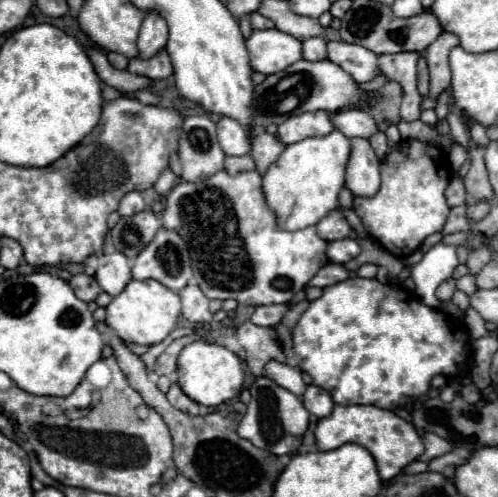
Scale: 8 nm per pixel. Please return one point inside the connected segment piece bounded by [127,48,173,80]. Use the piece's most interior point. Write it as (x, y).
(159, 66)

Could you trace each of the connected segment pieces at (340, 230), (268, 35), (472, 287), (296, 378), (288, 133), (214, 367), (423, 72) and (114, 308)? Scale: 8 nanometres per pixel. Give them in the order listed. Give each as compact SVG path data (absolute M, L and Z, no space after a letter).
M335 210L335 212L331 212L327 218L323 218L323 220L317 224L317 232L319 232L319 236L323 236L323 240L333 242L333 240L347 238L347 236L351 234L351 226L349 226L349 222L345 220L343 212Z
M275 28L253 30L251 38L247 40L247 50L251 54L253 70L265 76L283 72L283 68L289 68L303 58L301 42Z
M467 274L467 276L463 276L463 278L457 282L457 288L459 288L461 292L465 292L467 296L475 294L475 292L479 290L477 284L475 284L475 274Z
M269 362L265 366L265 374L275 380L279 386L287 388L289 392L293 392L295 396L301 396L305 392L305 382L301 378L301 372L287 366L287 364L281 364L281 362Z
M323 110L319 112L303 112L303 116L289 116L279 126L279 140L283 144L293 144L305 140L309 136L325 136L333 130L331 116Z
M199 340L183 348L179 356L179 366L177 366L177 382L191 400L203 406L215 408L239 396L241 386L243 386L243 366L241 366L241 360L231 350L219 344Z
M425 58L419 60L419 74L417 74L417 88L421 96L429 94L429 70L427 70L427 62Z
M131 280L127 288L111 300L107 306L107 326L117 330L117 336L123 342L135 342L143 346L153 346L163 342L169 332L177 326L181 314L181 300L167 286L157 280Z

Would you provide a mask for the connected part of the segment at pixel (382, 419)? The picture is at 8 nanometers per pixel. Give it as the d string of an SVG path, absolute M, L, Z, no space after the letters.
M357 404L335 406L331 416L319 420L319 424L315 428L315 438L317 438L319 450L335 450L349 442L355 442L355 444L367 448L373 454L373 458L377 460L383 480L395 478L407 464L415 462L425 452L423 440L411 422L399 418L391 410L383 410L383 408L375 408L375 406L357 406Z

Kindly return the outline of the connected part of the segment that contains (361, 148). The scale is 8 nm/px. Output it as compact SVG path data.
M365 138L351 140L351 156L347 162L345 186L359 198L371 198L379 190L379 160Z

